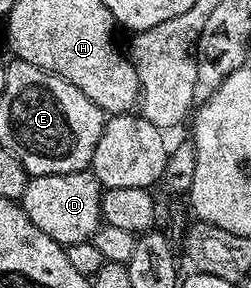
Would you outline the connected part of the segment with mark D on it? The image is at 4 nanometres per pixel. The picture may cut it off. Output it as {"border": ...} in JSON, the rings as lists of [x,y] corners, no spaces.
{"border":[[[54,173],[31,177],[21,198],[25,215],[33,219],[36,227],[41,227],[45,235],[64,247],[94,238],[99,226],[103,224],[101,199],[104,188],[94,173]]]}

